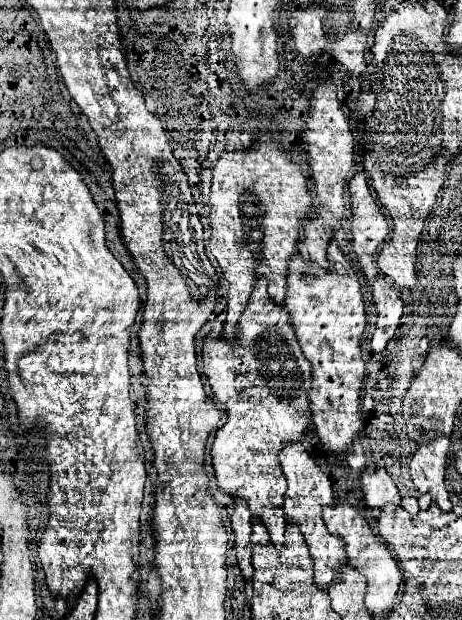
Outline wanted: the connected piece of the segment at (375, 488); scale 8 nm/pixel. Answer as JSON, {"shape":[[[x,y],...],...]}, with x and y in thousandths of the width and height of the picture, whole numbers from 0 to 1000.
{"shape":[[[814,755],[810,761],[784,761],[779,765],[784,777],[784,797],[788,806],[801,819],[827,819],[831,813],[866,813],[866,797],[861,787],[853,784],[848,771],[831,755]]]}

